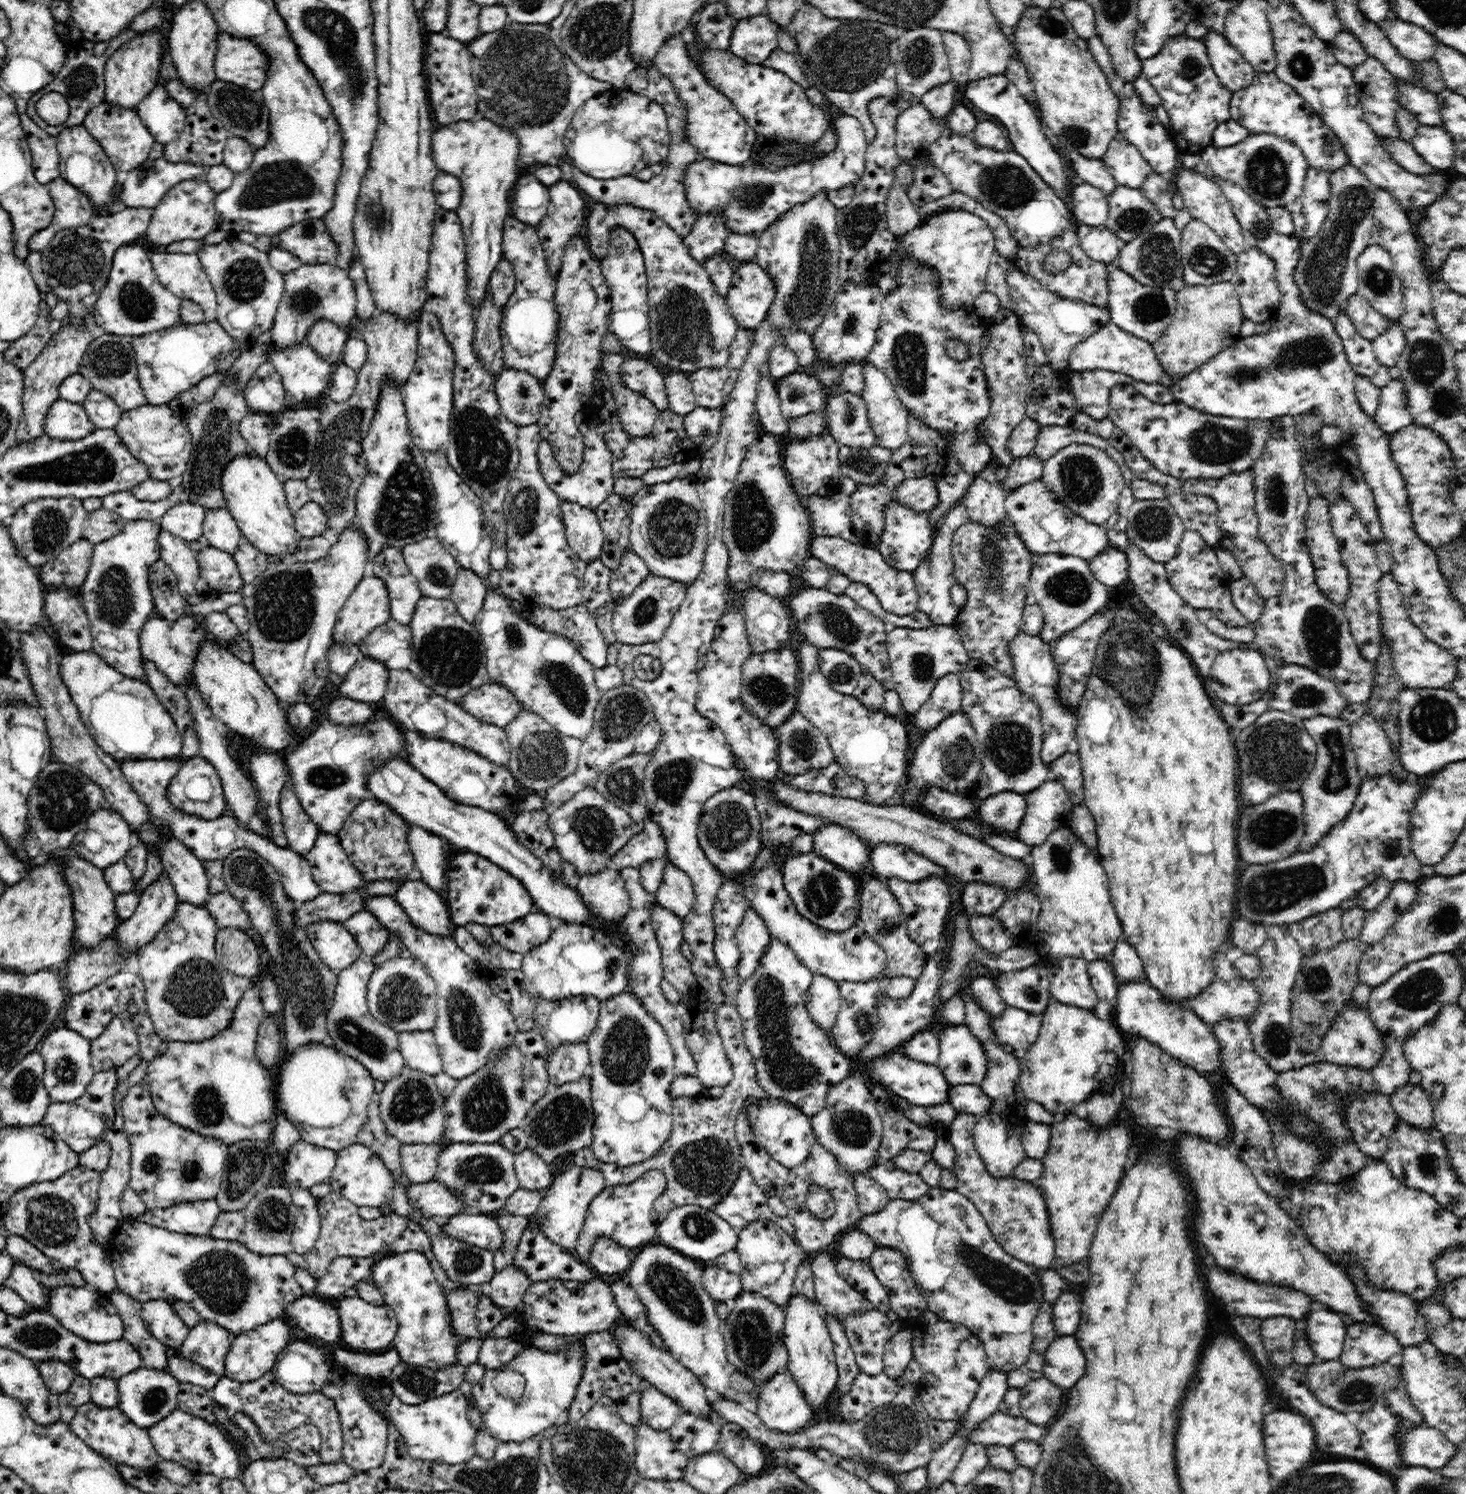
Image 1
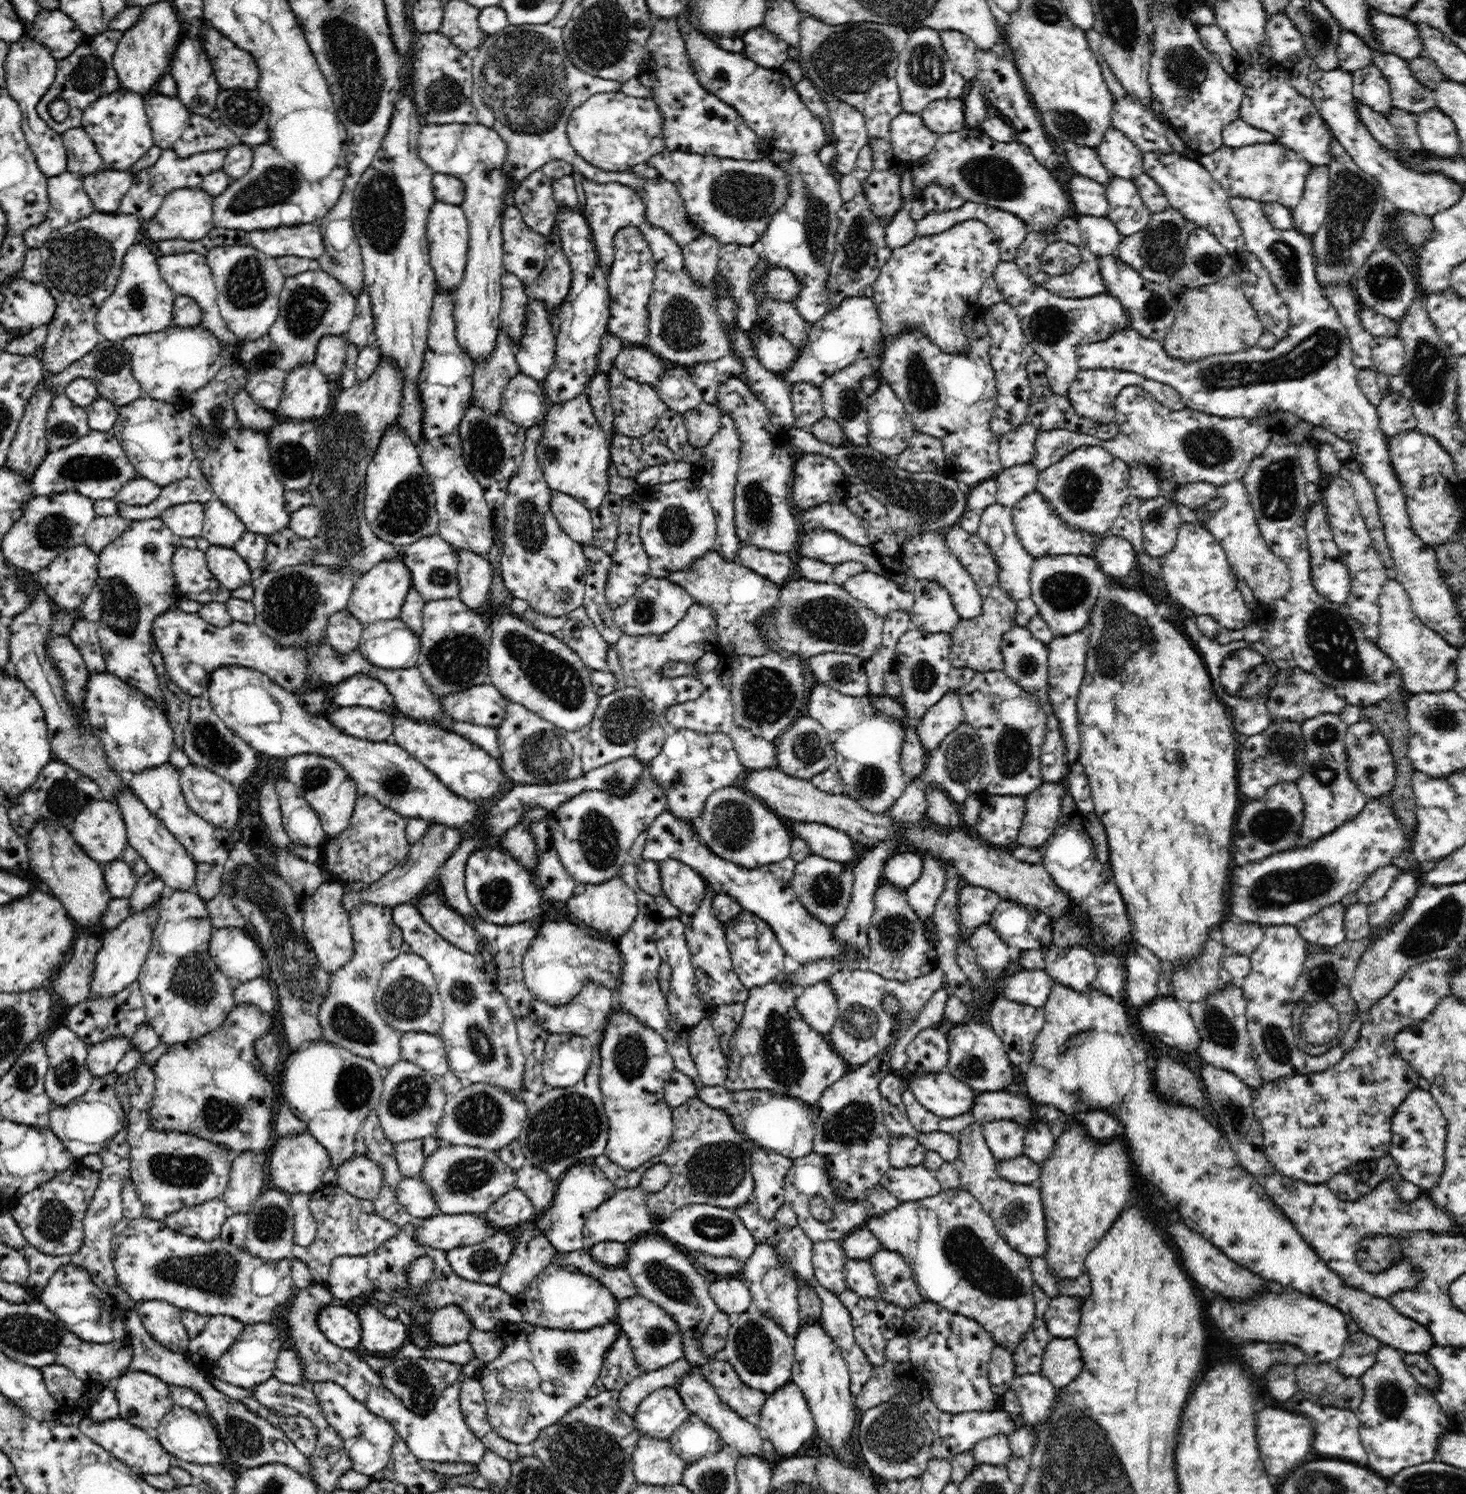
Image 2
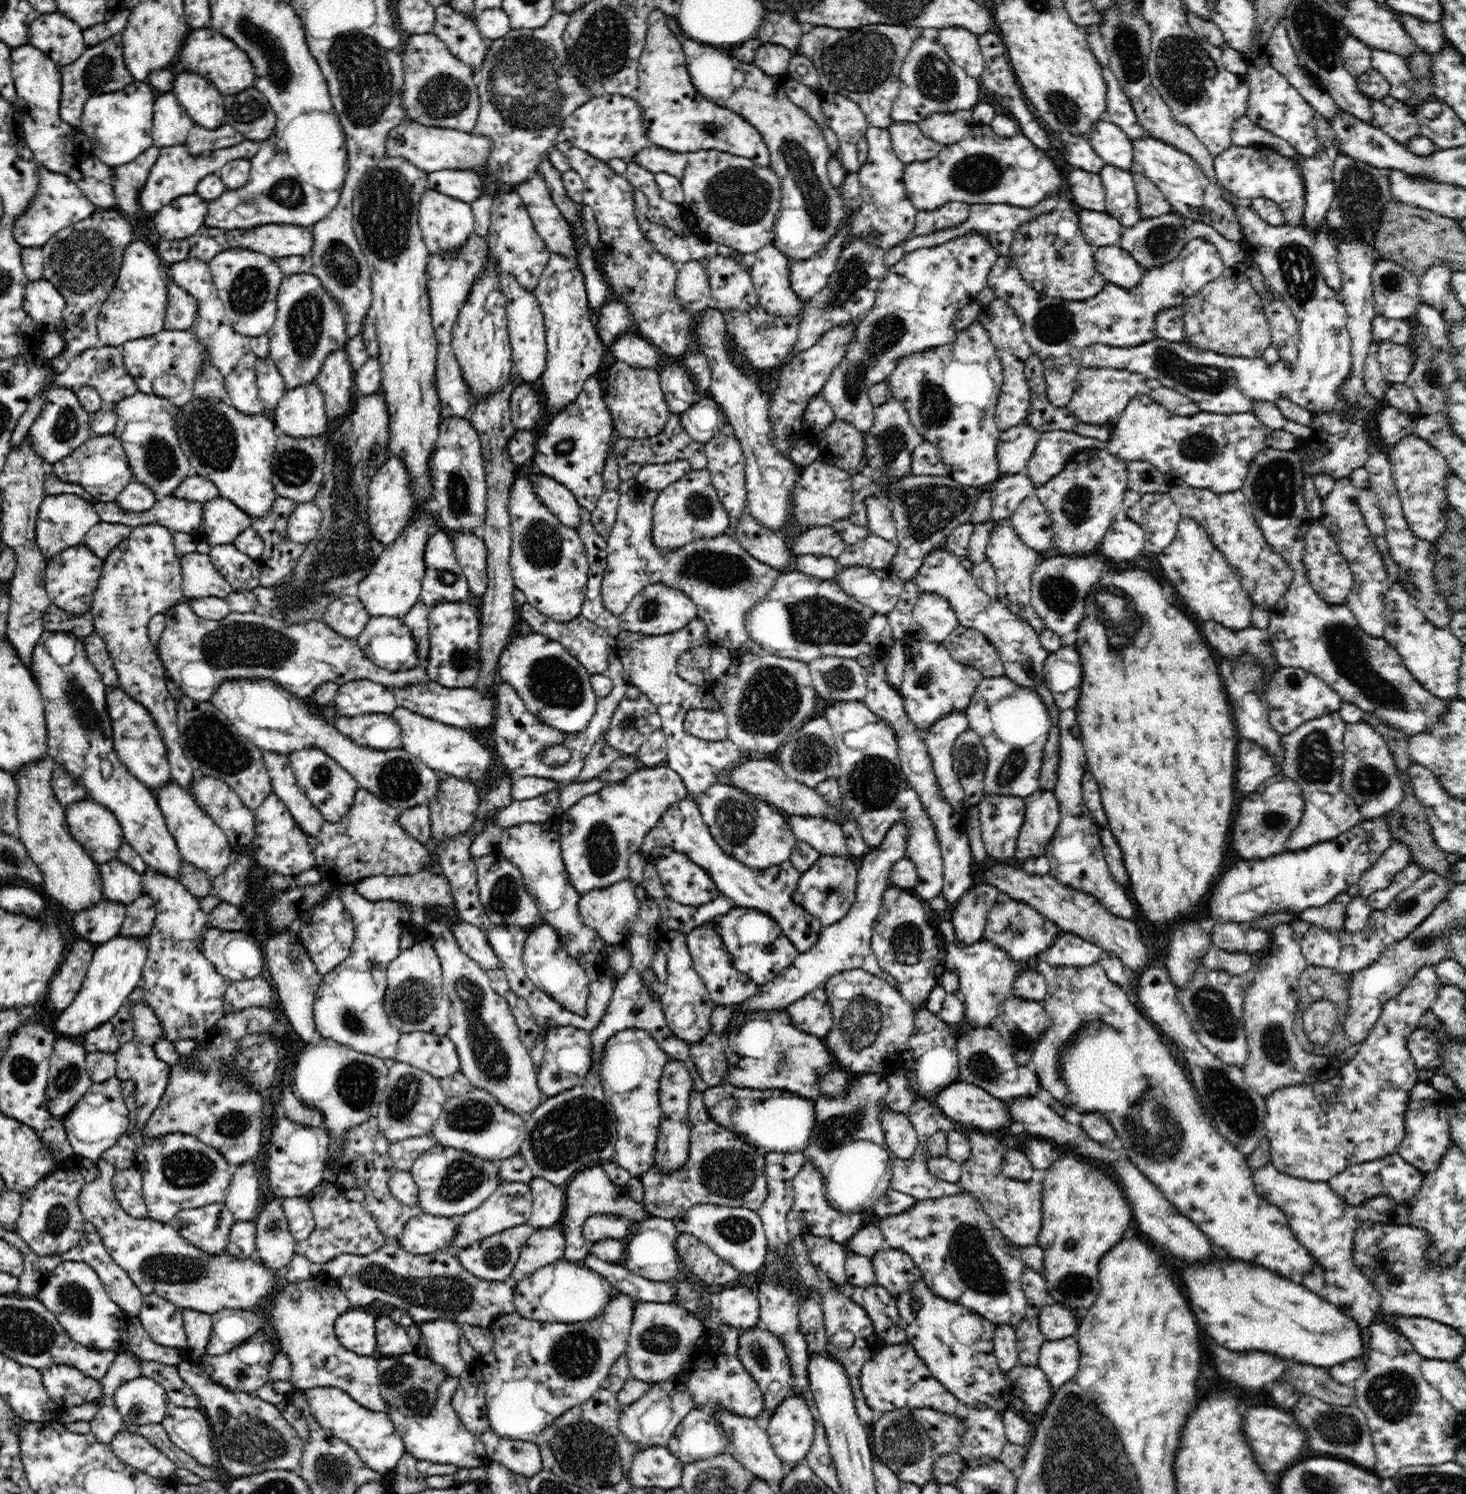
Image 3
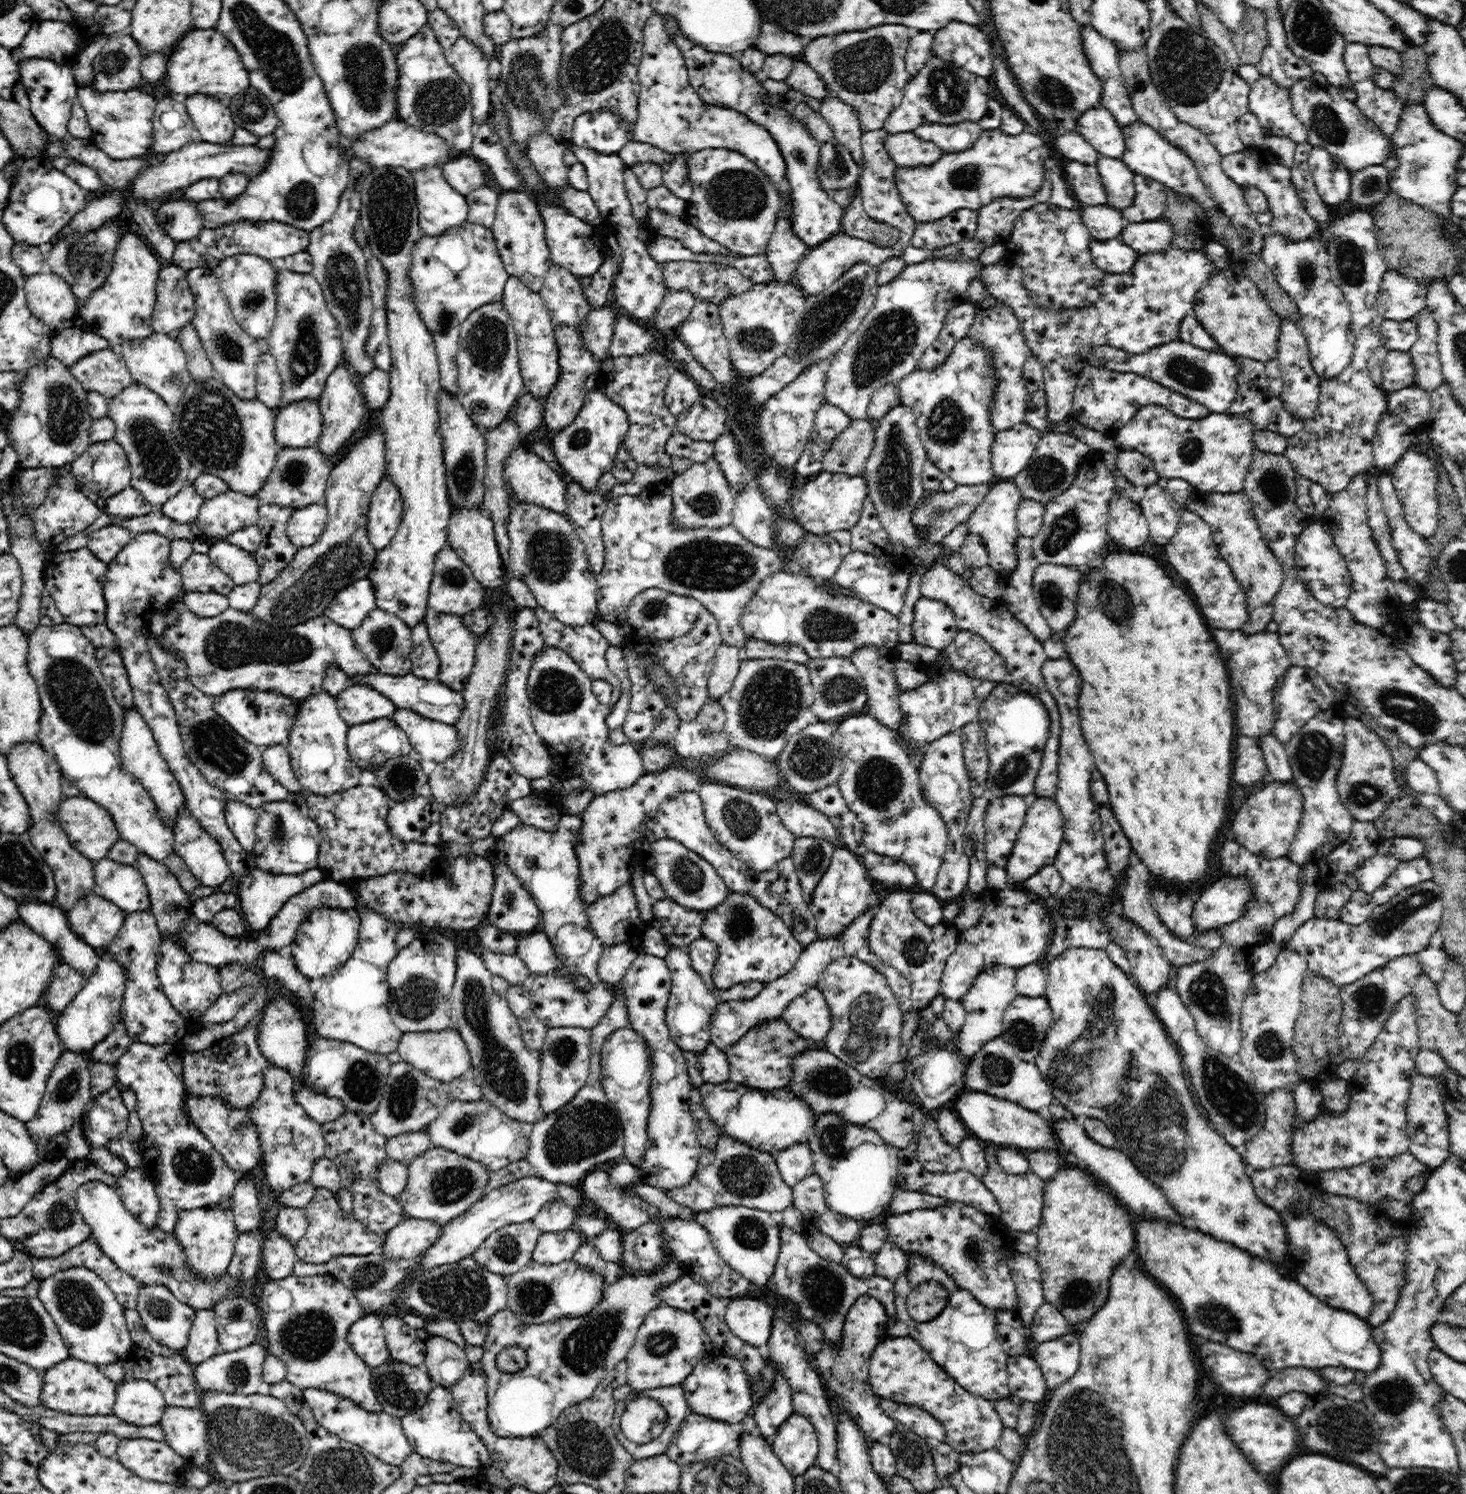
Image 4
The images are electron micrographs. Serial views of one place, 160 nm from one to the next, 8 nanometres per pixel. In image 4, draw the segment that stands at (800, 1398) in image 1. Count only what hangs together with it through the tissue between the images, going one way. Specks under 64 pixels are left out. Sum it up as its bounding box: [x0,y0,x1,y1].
[771,1413,819,1476]

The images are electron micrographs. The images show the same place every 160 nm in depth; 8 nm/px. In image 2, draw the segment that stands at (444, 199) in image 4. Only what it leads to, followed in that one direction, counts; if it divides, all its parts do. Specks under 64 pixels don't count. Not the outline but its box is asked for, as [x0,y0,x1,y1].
[426,202,470,293]

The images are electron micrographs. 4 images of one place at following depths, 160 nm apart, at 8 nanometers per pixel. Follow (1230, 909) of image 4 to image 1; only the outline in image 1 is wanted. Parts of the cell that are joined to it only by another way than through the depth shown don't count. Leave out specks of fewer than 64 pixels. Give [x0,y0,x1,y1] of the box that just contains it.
[1237,775,1425,926]

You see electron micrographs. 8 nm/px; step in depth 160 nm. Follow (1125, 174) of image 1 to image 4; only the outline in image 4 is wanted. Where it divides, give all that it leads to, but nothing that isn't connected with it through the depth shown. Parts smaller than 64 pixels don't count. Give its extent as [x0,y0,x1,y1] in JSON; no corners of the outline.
[1072,106,1125,158]

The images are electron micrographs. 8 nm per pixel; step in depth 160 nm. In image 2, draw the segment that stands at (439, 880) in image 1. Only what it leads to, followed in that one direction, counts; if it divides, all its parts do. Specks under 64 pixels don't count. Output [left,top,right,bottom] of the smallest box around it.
[341,818,464,913]

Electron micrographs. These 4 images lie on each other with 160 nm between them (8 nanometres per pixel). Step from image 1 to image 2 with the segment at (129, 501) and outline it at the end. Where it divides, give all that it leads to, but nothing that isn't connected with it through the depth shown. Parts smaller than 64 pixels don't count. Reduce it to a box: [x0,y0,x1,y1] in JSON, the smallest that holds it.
[117,477,216,521]

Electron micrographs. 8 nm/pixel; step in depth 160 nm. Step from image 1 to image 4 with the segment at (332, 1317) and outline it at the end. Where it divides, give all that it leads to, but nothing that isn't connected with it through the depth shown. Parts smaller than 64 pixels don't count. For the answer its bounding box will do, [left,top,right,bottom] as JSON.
[347,1313,390,1368]

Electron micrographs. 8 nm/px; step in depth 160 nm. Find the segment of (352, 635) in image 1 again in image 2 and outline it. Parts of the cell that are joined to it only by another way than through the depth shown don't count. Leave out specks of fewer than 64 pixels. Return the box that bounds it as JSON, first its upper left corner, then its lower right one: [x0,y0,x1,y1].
[347,554,413,626]

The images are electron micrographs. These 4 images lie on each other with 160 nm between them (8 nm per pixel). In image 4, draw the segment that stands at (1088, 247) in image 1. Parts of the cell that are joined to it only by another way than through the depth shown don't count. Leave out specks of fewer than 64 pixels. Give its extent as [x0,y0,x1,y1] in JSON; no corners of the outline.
[1081,206,1124,241]

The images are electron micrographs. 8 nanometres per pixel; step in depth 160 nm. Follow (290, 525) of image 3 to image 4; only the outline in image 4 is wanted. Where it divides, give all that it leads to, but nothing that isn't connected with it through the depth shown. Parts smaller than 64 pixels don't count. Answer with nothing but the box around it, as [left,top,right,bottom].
[287,503,328,548]

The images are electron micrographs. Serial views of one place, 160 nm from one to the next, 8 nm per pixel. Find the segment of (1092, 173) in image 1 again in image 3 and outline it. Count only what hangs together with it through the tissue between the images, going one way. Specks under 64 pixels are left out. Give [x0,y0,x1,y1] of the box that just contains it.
[1063,136,1106,174]

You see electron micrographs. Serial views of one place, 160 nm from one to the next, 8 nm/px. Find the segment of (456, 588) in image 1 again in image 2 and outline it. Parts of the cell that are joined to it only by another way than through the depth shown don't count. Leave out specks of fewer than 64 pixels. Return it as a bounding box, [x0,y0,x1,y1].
[457,550,494,612]

